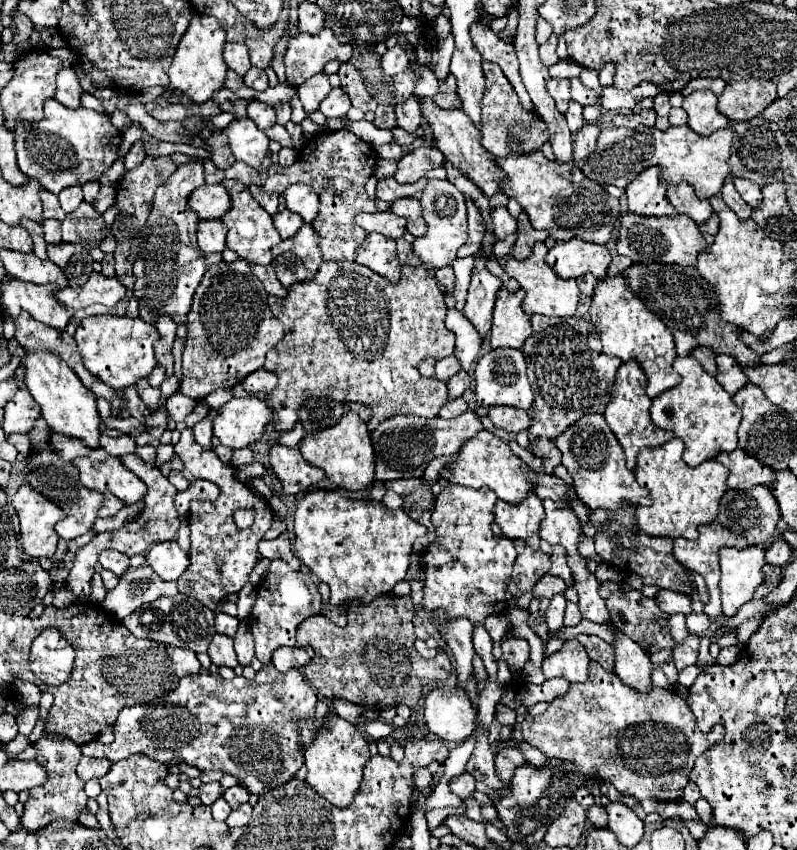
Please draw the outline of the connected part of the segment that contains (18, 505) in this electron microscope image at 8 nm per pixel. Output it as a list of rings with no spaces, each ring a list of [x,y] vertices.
[[[23,483],[15,493],[13,507],[19,517],[23,553],[31,559],[53,557],[59,541],[53,525],[61,521],[65,513],[61,513],[61,509],[41,493],[29,489],[27,483]]]

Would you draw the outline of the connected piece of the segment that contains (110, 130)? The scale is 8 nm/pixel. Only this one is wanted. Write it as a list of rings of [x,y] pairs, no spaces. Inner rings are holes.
[[[57,99],[45,101],[45,117],[41,121],[15,129],[19,169],[51,193],[61,193],[71,185],[97,181],[117,159],[119,141],[121,131],[117,131],[109,117],[85,107],[65,109]]]

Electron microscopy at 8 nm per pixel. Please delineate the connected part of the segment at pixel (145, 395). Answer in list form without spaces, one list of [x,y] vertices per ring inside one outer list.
[[[143,379],[141,383],[137,383],[137,389],[139,389],[141,399],[149,405],[149,409],[151,409],[151,411],[155,411],[159,403],[163,403],[159,389],[157,389],[157,387],[151,387],[151,385],[147,383],[147,379]]]

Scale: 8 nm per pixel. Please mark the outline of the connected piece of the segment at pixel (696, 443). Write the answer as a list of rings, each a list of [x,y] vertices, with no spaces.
[[[677,357],[673,361],[673,369],[681,375],[681,383],[651,403],[651,421],[655,427],[673,431],[675,437],[685,443],[685,463],[689,467],[697,467],[703,461],[715,459],[719,453],[731,453],[737,449],[737,429],[741,421],[741,413],[737,413],[737,405],[731,395],[715,381],[715,377],[707,375],[695,357]]]

